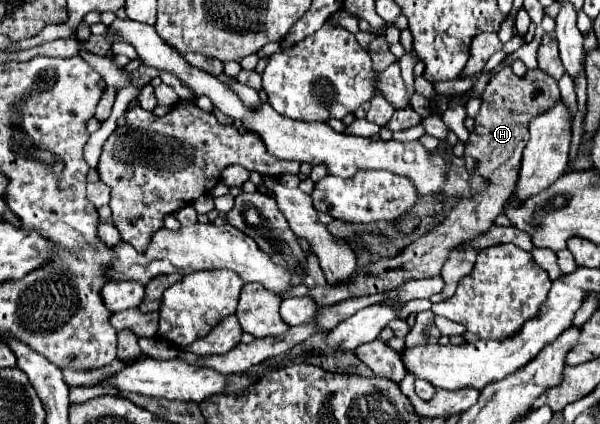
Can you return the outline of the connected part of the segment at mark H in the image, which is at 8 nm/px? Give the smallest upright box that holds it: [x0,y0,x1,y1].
[310,65,558,307]

